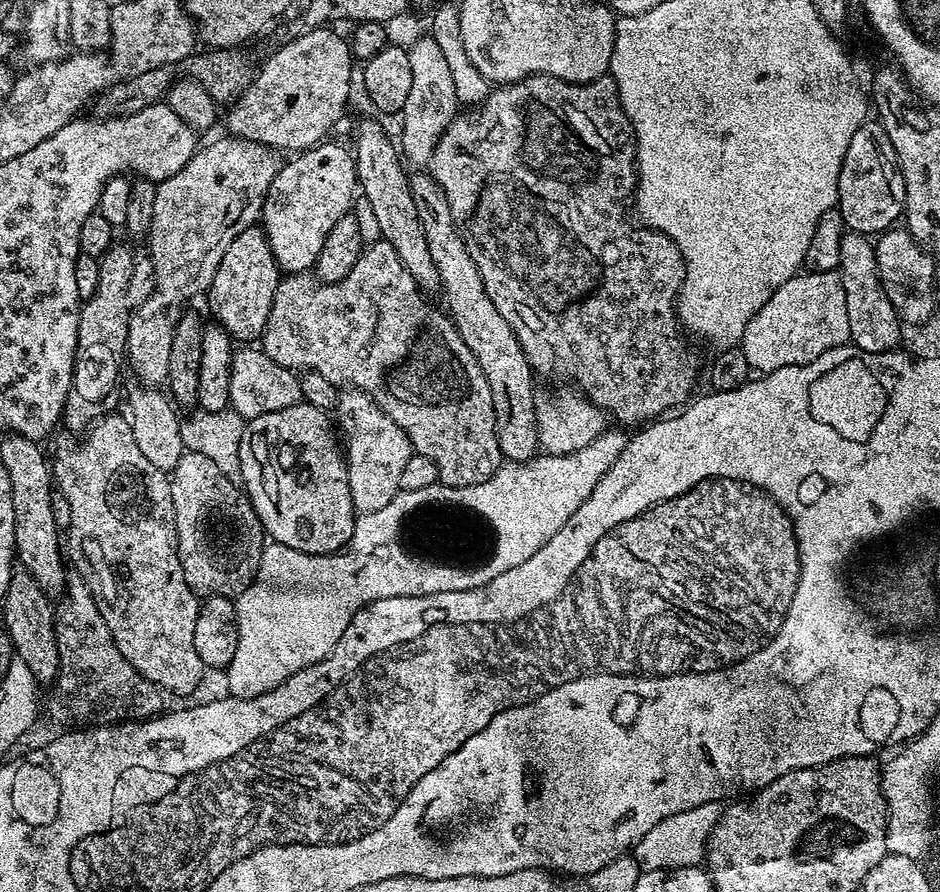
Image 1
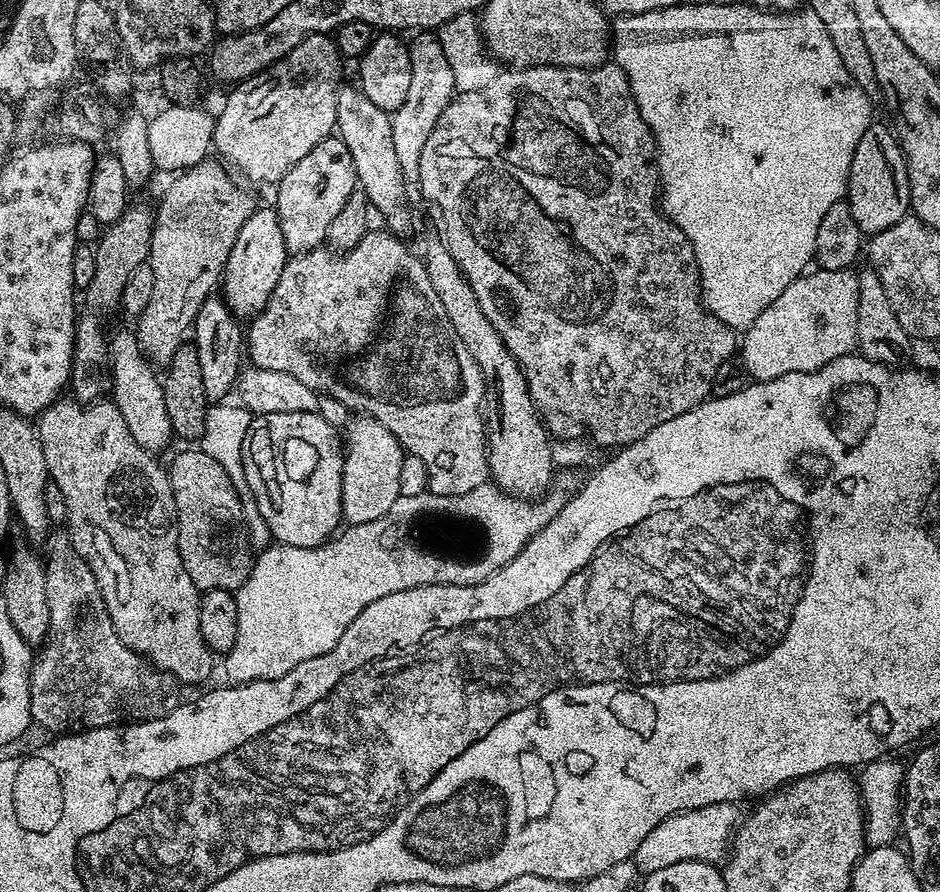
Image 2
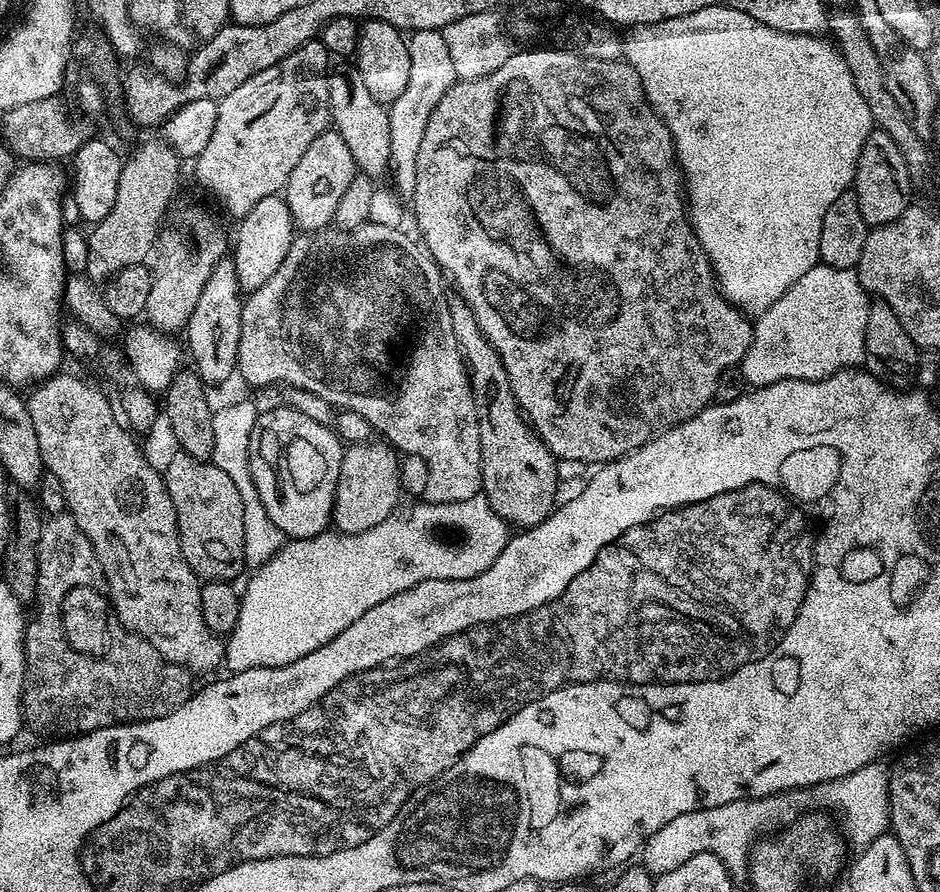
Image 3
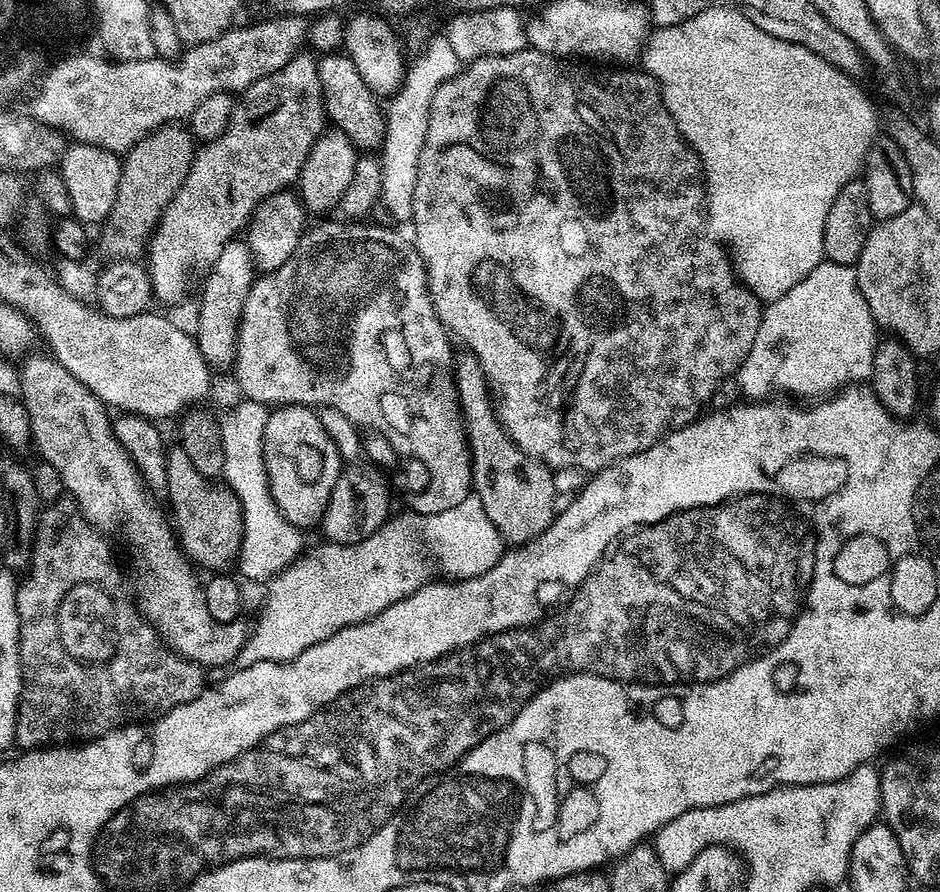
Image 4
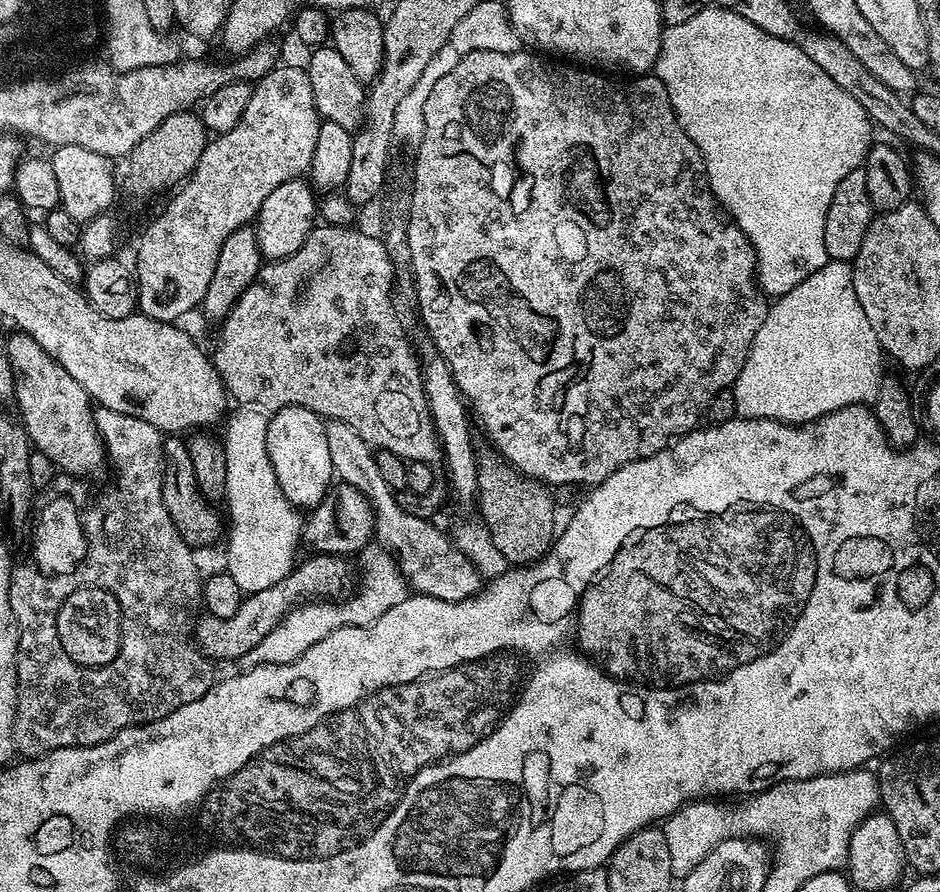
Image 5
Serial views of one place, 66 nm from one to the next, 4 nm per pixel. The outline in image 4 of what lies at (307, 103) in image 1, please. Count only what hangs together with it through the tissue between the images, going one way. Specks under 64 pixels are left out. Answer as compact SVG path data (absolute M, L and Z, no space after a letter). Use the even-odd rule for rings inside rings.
M305 54L296 55L286 66L282 66L282 70L278 70L274 74L270 74L266 78L254 82L249 88L245 88L239 99L235 101L227 130L225 130L218 139L207 141L192 159L192 165L186 174L186 178L182 182L182 186L178 190L178 194L174 194L170 206L164 208L164 214L160 218L160 223L156 225L156 230L152 234L152 239L148 241L146 249L146 269L148 271L148 278L152 283L152 295L157 305L159 303L178 303L179 300L187 294L188 287L192 284L192 276L198 275L197 277L199 277L201 274L207 273L208 269L212 267L212 264L218 258L218 254L222 254L222 246L226 246L226 242L233 239L233 237L239 233L236 232L239 228L241 231L241 229L247 225L248 221L252 218L252 213L255 212L258 205L270 194L291 189L293 185L299 181L300 171L306 162L306 158L310 154L310 150L314 146L314 142L326 130L324 95L322 94L322 86L318 82L318 60L315 55L304 55Z

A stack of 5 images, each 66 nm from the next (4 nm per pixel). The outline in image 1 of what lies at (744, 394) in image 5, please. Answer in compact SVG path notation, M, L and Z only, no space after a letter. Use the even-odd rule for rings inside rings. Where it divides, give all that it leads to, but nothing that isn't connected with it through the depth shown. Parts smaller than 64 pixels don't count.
M805 271L790 278L750 318L738 347L745 352L746 362L756 374L782 370L782 366L798 366L814 362L826 350L849 343L850 325L846 310L846 293L839 271Z

